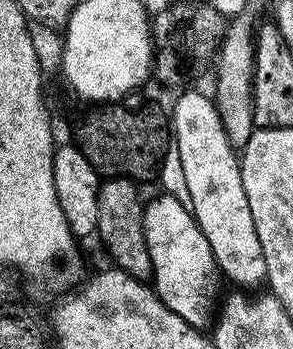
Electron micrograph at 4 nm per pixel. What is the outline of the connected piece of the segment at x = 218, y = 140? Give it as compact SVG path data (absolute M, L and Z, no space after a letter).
M186 90L169 110L169 121L192 200L190 211L201 232L205 232L209 248L213 248L220 275L226 281L228 278L236 282L239 285L236 287L251 288L247 286L255 286L266 279L267 269L261 240L257 240L257 228L253 228L253 212L249 212L245 184L241 184L240 155L225 136L214 101L199 90Z

